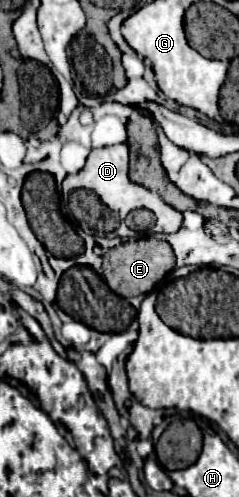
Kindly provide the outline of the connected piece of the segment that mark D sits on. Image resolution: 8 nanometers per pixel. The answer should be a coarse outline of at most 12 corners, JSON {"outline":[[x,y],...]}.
{"outline":[[127,144],[91,150],[63,180],[97,192],[121,220],[135,208],[157,216],[155,234],[177,232],[183,214],[129,180]]}

